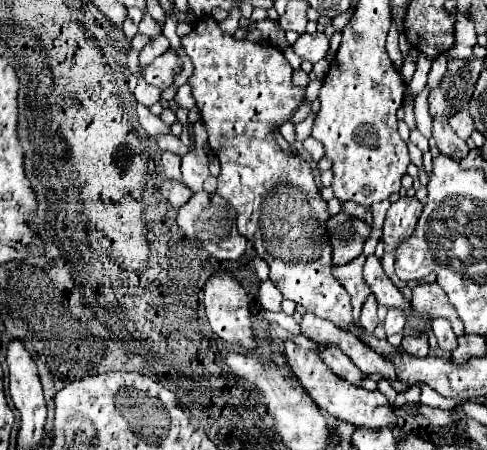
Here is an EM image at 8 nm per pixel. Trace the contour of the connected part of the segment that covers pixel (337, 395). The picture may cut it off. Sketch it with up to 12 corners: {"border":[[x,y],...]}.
{"border":[[285,342],[293,376],[323,412],[357,428],[395,426],[379,390],[341,380],[317,352]]}

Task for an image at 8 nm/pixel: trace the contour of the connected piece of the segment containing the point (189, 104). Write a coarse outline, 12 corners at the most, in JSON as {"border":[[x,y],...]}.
{"border":[[184,84],[177,89],[177,104],[192,109],[196,105],[191,87]]}

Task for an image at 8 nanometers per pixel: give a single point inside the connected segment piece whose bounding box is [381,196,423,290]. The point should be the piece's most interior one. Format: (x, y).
(401, 218)

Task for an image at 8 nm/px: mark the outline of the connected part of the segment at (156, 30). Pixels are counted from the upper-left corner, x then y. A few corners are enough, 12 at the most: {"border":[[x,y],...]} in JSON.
{"border":[[149,14],[139,22],[139,32],[155,38],[161,34],[157,24]]}

